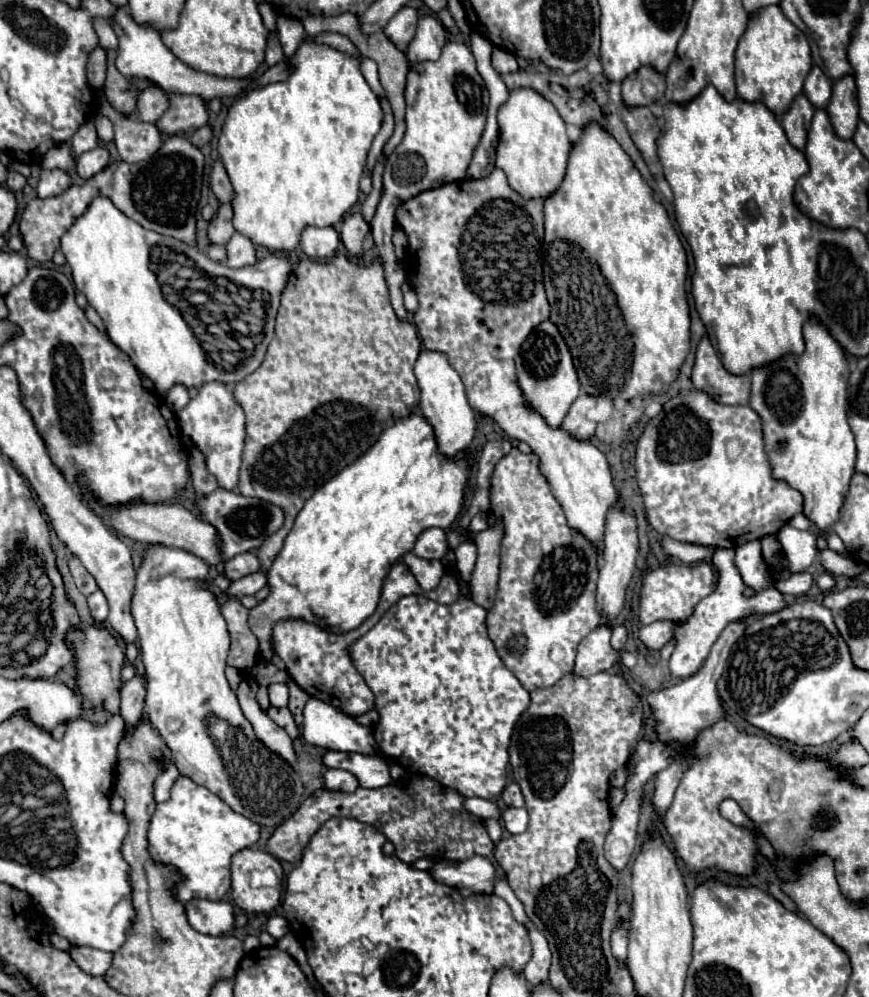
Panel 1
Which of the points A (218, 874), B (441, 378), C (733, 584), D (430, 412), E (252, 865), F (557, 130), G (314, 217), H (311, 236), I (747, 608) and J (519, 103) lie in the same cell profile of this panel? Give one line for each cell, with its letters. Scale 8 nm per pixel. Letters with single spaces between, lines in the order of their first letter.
A
B D
C I
E
F J
G
H

